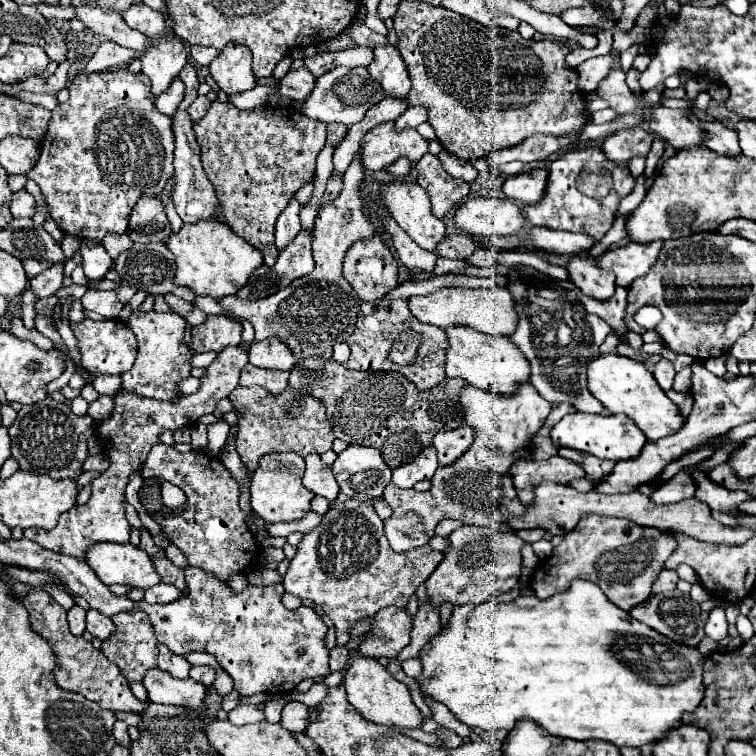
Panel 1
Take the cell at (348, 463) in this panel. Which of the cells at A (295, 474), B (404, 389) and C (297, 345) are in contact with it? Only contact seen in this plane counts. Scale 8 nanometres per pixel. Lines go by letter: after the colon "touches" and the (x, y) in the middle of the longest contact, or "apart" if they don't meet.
A: apart
B: touches (375, 449)
C: apart

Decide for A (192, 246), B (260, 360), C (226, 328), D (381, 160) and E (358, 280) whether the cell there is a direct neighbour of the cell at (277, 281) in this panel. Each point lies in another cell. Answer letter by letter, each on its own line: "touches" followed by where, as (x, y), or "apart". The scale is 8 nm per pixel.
A: touches (248, 278)
B: apart
C: apart
D: apart
E: apart

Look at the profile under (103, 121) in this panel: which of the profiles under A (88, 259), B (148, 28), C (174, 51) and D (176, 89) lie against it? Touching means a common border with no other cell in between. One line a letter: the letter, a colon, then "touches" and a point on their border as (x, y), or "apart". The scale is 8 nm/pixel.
A: touches (91, 239)
B: apart
C: touches (150, 83)
D: touches (159, 110)

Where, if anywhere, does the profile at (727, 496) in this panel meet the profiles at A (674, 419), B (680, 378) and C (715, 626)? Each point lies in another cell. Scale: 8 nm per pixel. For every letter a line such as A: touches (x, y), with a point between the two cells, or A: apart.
A: apart
B: apart
C: apart

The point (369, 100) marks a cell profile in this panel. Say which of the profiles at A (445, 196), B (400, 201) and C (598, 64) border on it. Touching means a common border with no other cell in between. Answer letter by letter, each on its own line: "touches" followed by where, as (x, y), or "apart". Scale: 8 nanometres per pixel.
A: apart
B: apart
C: apart

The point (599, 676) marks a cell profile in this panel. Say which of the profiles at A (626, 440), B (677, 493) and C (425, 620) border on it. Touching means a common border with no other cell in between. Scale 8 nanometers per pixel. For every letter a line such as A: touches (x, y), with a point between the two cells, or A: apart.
A: apart
B: apart
C: touches (428, 641)

